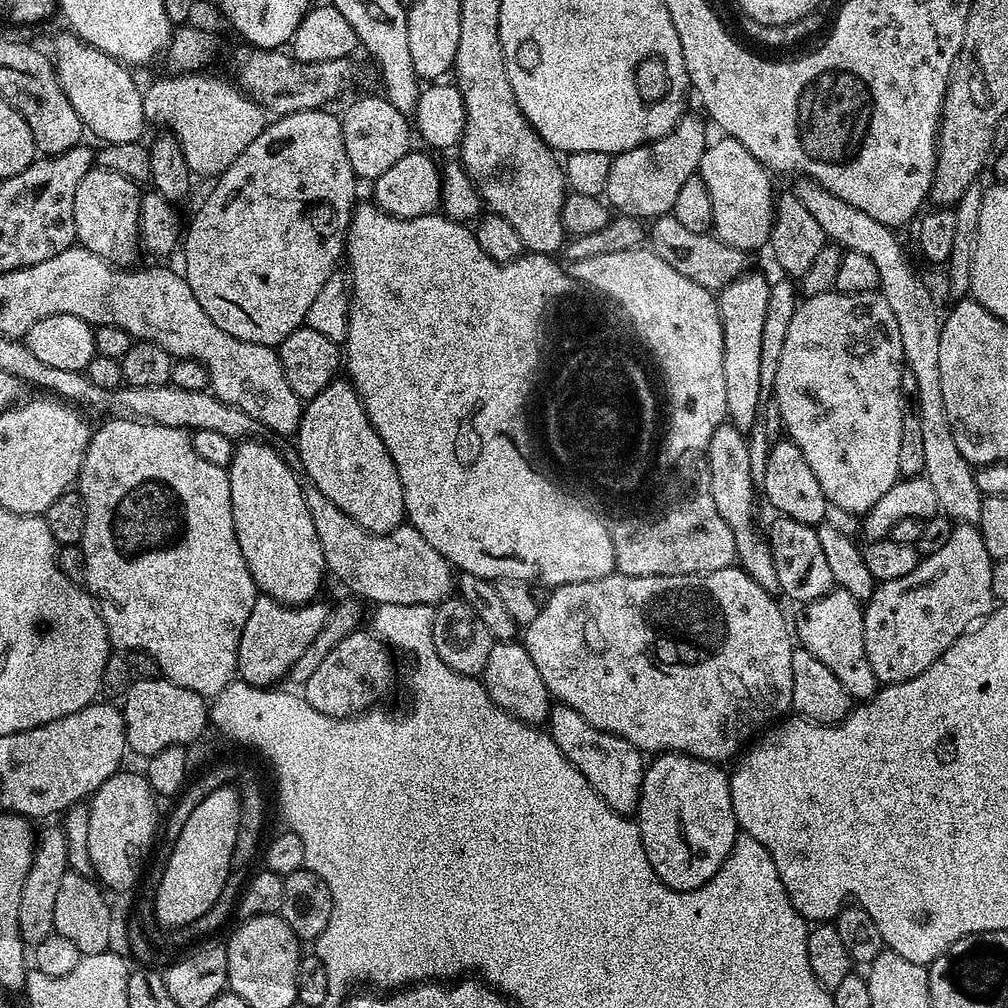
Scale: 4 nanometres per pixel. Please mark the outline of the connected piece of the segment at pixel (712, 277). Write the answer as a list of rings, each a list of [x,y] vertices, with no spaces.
[[[670,214],[657,216],[651,221],[650,247],[663,260],[670,262],[670,266],[674,266],[678,274],[686,274],[686,278],[698,282],[698,286],[706,286],[713,290],[724,288],[743,276],[746,271],[746,253],[734,246],[726,246],[726,242],[722,242],[714,234],[694,234],[694,230],[686,230],[686,226],[682,226],[682,222],[678,222],[678,218]]]

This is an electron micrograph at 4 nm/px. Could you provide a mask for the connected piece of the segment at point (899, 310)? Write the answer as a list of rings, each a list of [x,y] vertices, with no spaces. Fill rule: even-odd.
[[[800,178],[795,181],[794,193],[801,200],[802,204],[810,210],[811,216],[822,226],[827,239],[833,244],[840,245],[841,249],[866,254],[874,262],[878,270],[880,279],[879,292],[886,298],[886,303],[890,305],[895,320],[898,322],[898,334],[902,334],[902,350],[904,351],[904,363],[906,370],[914,374],[917,382],[917,394],[914,403],[917,406],[918,418],[921,419],[922,437],[926,462],[924,463],[923,476],[934,486],[934,495],[940,503],[940,512],[953,522],[961,524],[979,525],[982,514],[982,497],[978,490],[976,473],[973,465],[968,463],[966,458],[962,458],[962,450],[958,450],[958,442],[954,442],[954,434],[950,430],[950,418],[946,418],[946,402],[942,402],[942,377],[938,375],[938,342],[940,341],[940,325],[942,323],[942,312],[936,309],[936,300],[932,297],[932,292],[928,289],[928,284],[916,273],[914,265],[908,261],[908,256],[904,253],[904,248],[900,245],[900,240],[893,229],[888,228],[882,222],[874,222],[870,214],[862,214],[858,206],[850,206],[850,202],[842,202],[830,190],[826,190],[815,180]]]

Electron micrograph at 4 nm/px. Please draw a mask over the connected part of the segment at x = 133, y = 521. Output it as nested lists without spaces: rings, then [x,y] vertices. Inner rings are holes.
[[[140,418],[105,420],[108,421],[88,437],[88,449],[78,477],[78,491],[86,506],[86,530],[79,543],[86,558],[84,584],[91,599],[95,600],[99,607],[100,616],[108,628],[108,642],[113,649],[125,648],[128,652],[145,652],[160,667],[159,675],[163,679],[186,690],[194,690],[194,694],[199,696],[215,698],[237,675],[236,659],[238,642],[242,638],[242,626],[246,626],[246,618],[250,618],[250,610],[254,610],[258,595],[256,583],[242,558],[242,550],[234,534],[228,469],[214,466],[214,462],[206,462],[206,458],[202,458],[202,454],[194,450],[189,429],[145,422]]]

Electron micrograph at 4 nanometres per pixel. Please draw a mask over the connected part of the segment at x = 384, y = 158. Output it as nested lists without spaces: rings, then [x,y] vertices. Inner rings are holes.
[[[383,95],[364,96],[356,100],[345,112],[340,121],[342,142],[346,146],[346,158],[361,181],[375,182],[398,158],[402,158],[413,147],[414,128],[409,117],[403,116]]]

